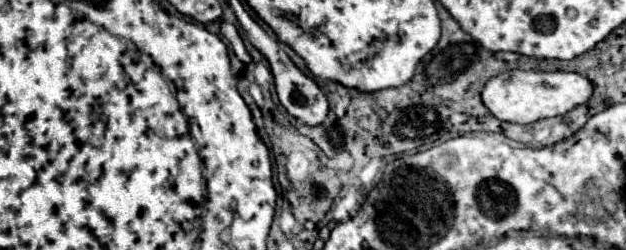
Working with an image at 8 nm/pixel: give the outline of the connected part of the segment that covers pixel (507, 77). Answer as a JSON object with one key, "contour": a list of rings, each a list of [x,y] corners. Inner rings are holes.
{"contour":[[[509,70],[499,76],[493,76],[483,92],[481,102],[487,106],[487,110],[505,122],[517,122],[517,124],[531,124],[541,118],[553,118],[561,116],[569,110],[573,110],[579,104],[585,104],[591,98],[591,82],[575,72],[525,72],[525,70]]]}

